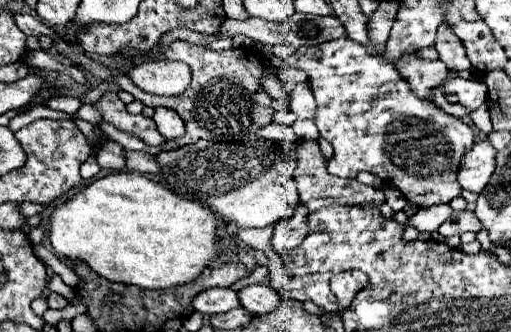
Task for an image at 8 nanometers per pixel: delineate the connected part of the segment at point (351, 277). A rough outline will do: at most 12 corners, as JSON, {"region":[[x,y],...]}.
{"region":[[339,273],[330,279],[339,309],[347,309],[367,275]]}

